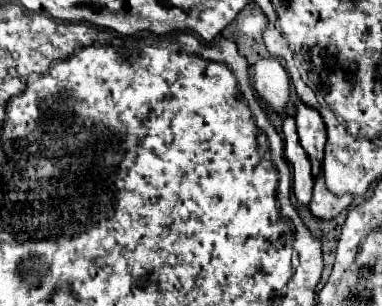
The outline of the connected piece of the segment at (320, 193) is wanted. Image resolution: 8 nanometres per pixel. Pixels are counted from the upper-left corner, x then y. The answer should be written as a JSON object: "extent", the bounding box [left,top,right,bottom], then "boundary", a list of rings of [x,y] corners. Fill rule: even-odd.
{"extent":[309,173,353,219],"boundary":[[[323,173],[315,179],[315,187],[313,187],[313,199],[309,205],[309,211],[317,217],[317,219],[335,219],[341,211],[345,211],[349,205],[353,203],[351,195],[343,195],[337,197],[333,195],[323,181]]]}

